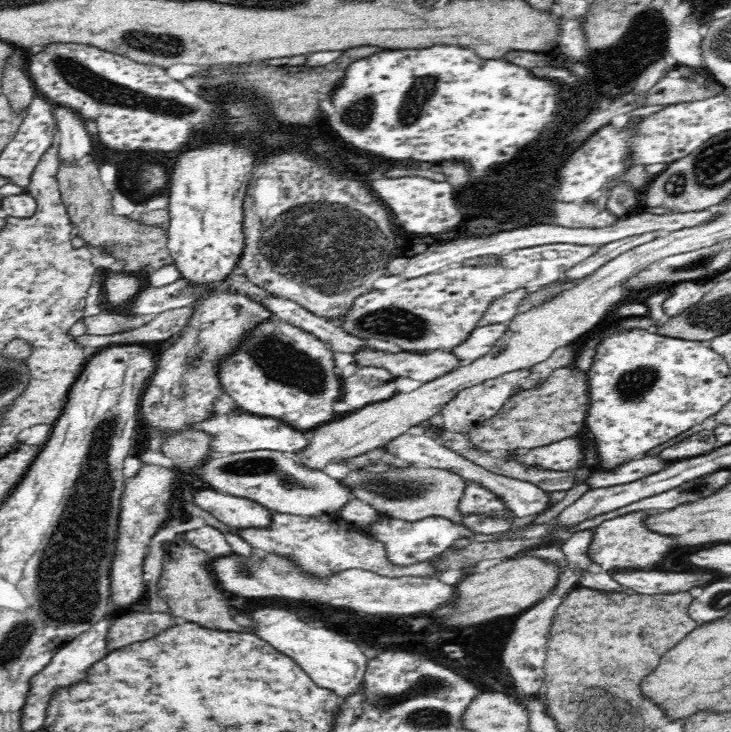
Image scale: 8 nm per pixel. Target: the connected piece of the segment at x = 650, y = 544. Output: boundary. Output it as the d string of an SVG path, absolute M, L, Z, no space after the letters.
M636 511L601 522L600 526L595 528L592 542L588 546L588 555L592 562L599 564L603 572L612 574L632 569L646 569L652 562L662 560L664 554L676 544L676 540L648 529L644 520L650 515L646 511Z

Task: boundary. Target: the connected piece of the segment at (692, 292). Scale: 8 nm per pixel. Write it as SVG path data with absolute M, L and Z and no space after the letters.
M684 281L673 286L672 296L664 303L666 317L679 316L686 309L702 301L702 298L712 290L712 284L699 284L698 281Z

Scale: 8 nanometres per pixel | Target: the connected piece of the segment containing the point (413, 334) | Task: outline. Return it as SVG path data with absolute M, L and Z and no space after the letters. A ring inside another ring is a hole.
M556 243L556 244L542 244L538 246L532 246L530 248L521 248L520 250L513 250L512 252L503 254L499 256L499 261L495 263L482 263L481 265L457 265L451 266L450 268L444 268L442 271L438 271L435 273L425 274L424 276L419 276L416 278L411 278L405 280L403 283L398 286L394 286L392 289L386 290L375 290L372 289L361 296L356 297L356 301L352 306L351 310L338 321L334 321L334 319L328 319L330 322L337 322L338 326L341 326L344 331L350 333L350 335L354 335L362 340L386 340L386 342L393 342L400 348L402 351L414 352L414 353L426 353L433 351L445 351L451 352L454 348L461 346L462 342L468 338L468 334L474 330L474 328L478 327L479 321L484 317L484 314L488 307L492 305L494 300L509 294L510 292L515 292L516 289L528 289L535 290L542 286L547 286L547 284L554 283L558 280L563 280L566 278L566 272L570 270L570 268L574 268L577 264L580 264L582 260L586 260L586 258L590 258L592 254L596 254L598 252L598 245L579 245L572 243Z

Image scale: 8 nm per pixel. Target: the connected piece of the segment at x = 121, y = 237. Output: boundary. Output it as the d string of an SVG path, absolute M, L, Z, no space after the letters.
M91 155L76 164L65 162L60 158L56 179L58 179L61 199L69 219L78 226L77 236L85 242L86 246L104 248L106 252L110 252L112 258L116 258L116 262L138 264L136 273L140 275L148 274L146 270L158 270L162 266L173 264L174 259L167 245L166 230L159 226L148 226L112 212L114 208L112 193L104 187L98 168L99 165Z

